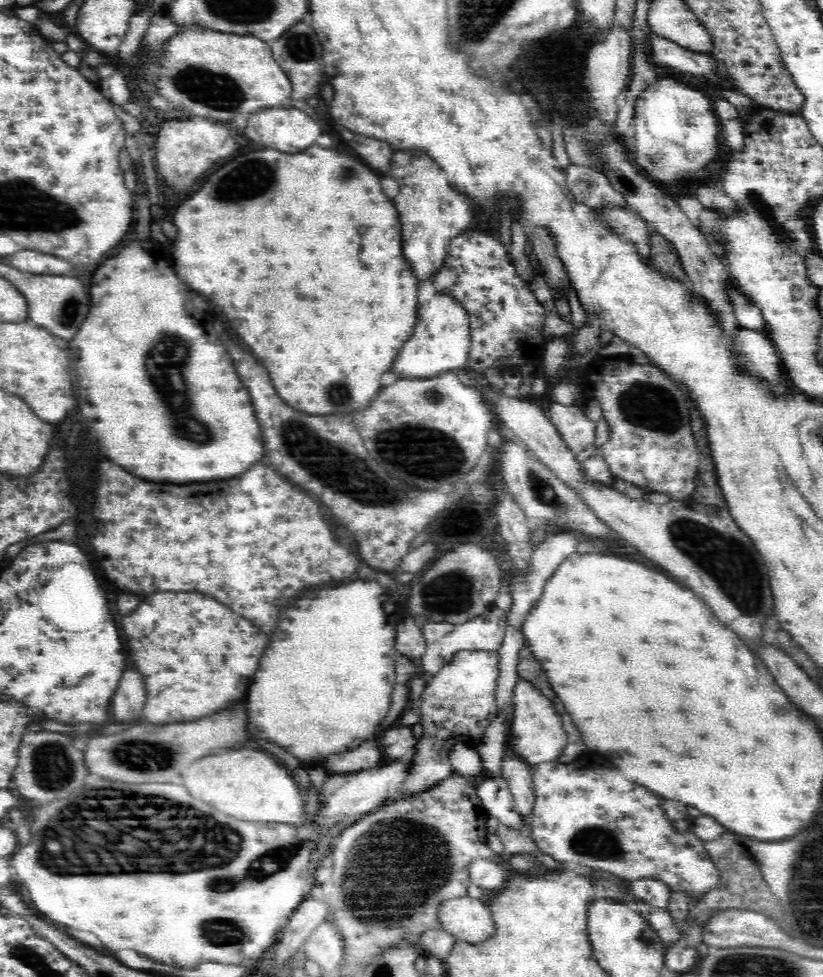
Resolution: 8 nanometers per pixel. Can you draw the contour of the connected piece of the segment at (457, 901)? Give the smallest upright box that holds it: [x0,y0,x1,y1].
[438,895,495,943]

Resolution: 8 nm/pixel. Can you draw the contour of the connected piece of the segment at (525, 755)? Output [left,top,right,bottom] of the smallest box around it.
[505,689,568,767]

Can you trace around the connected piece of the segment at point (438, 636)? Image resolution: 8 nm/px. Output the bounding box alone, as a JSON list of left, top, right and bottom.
[417,606,507,680]

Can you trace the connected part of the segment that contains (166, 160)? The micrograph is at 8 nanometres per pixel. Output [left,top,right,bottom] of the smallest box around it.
[156,118,238,196]

